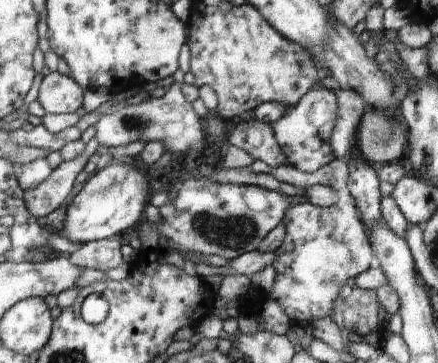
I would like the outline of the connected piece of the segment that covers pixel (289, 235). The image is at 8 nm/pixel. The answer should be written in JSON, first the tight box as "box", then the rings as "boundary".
{"box":[266,200,375,324],"boundary":[[[338,200],[329,207],[319,207],[315,204],[293,204],[287,208],[282,219],[286,234],[283,243],[276,249],[276,257],[272,261],[275,269],[273,286],[266,297],[274,299],[289,317],[291,324],[309,323],[313,319],[321,319],[331,313],[335,299],[341,295],[341,285],[357,277],[364,271],[372,269],[375,265],[373,244],[361,220],[361,213],[353,202]]]}

